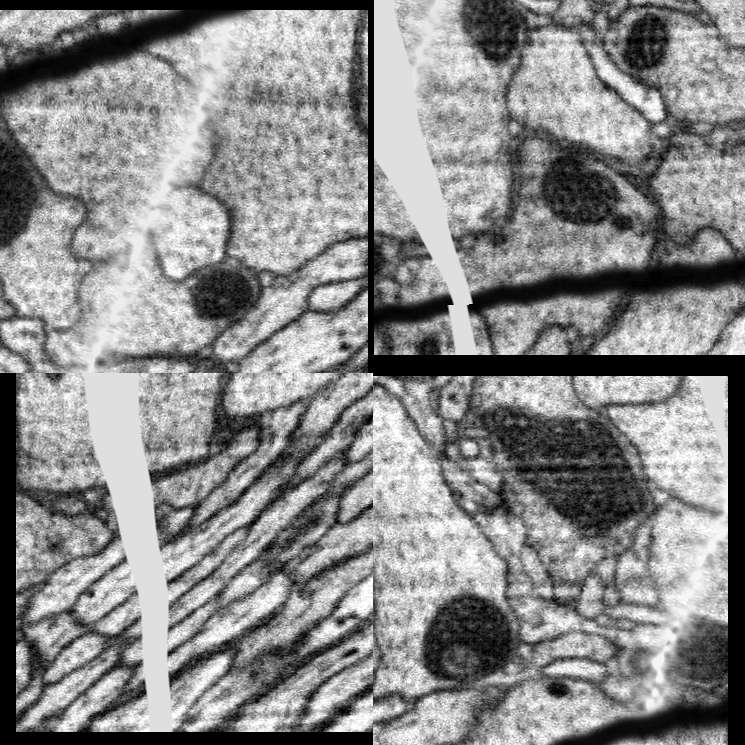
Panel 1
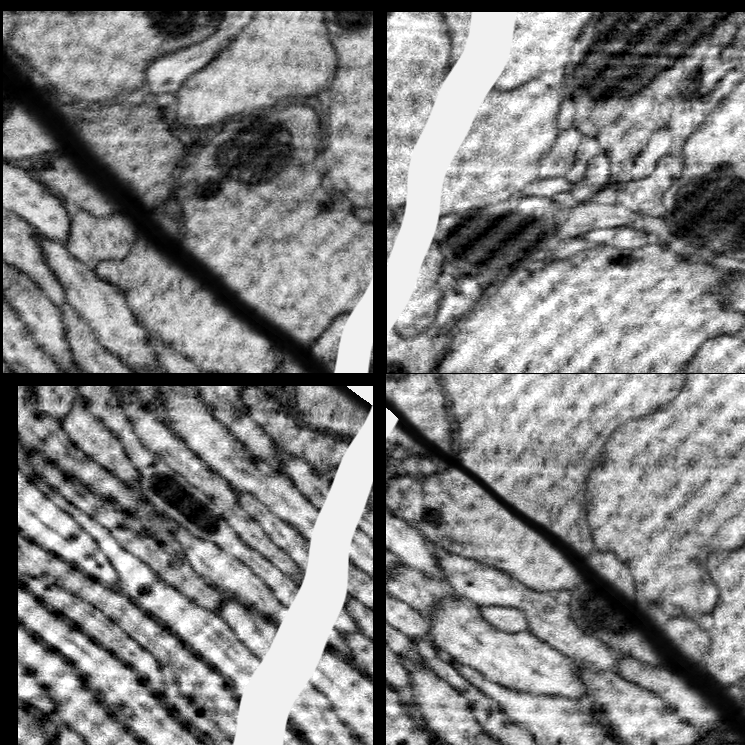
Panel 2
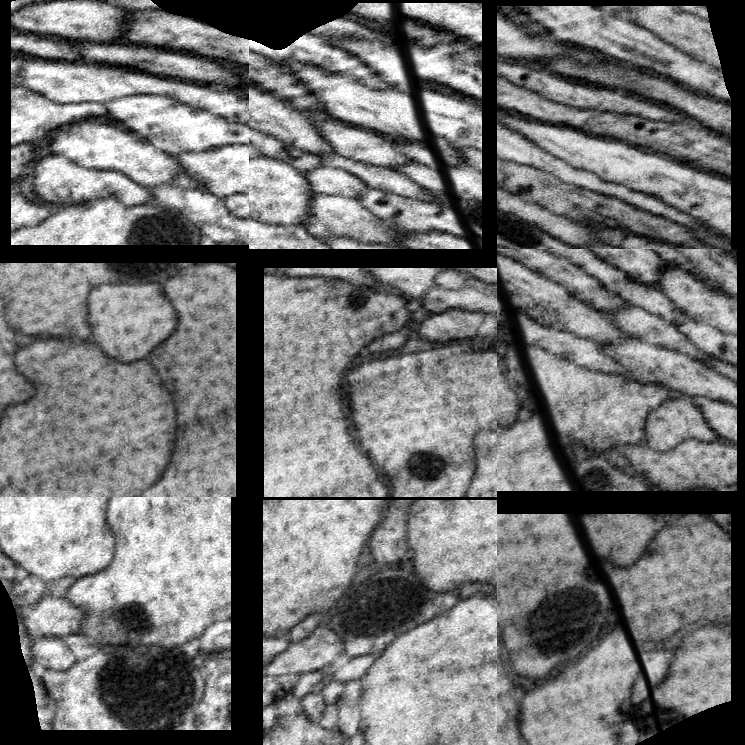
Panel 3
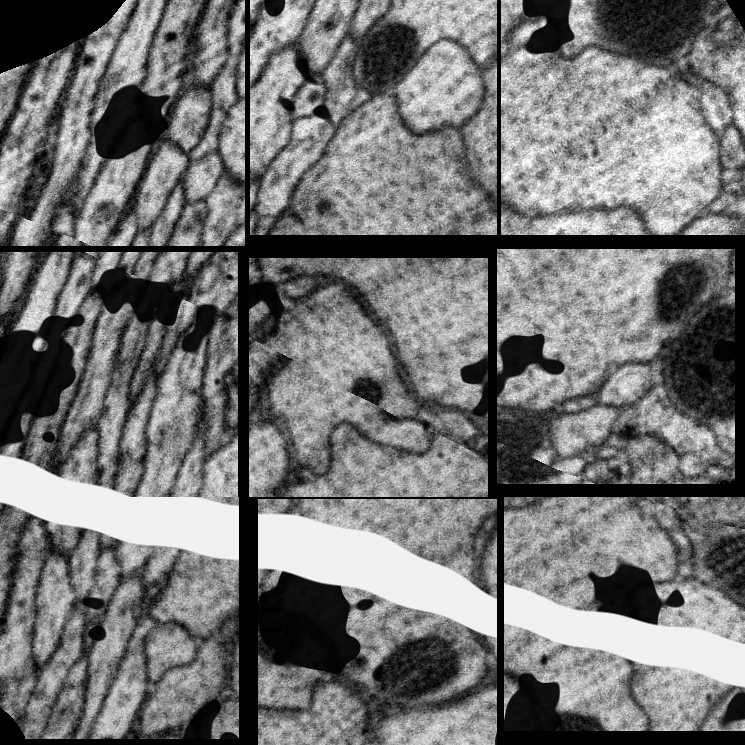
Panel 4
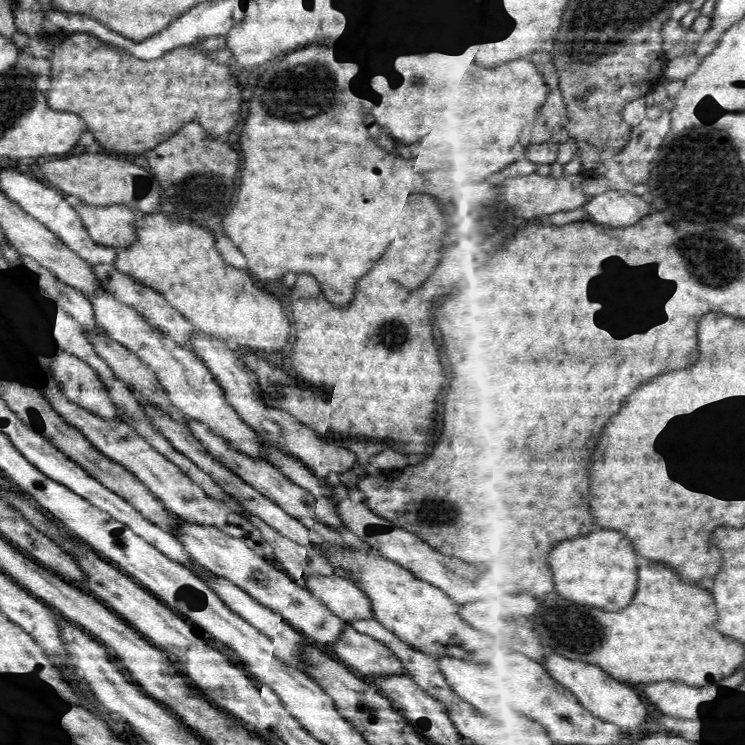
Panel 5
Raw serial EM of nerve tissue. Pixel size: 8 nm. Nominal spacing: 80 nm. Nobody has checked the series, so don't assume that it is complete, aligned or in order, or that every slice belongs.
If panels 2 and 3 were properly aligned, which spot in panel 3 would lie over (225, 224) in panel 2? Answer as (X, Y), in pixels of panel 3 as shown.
(569, 541)

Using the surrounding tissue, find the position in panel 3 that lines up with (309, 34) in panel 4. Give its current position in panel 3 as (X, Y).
(195, 166)

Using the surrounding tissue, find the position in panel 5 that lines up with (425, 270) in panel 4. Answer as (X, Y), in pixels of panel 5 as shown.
(518, 446)

